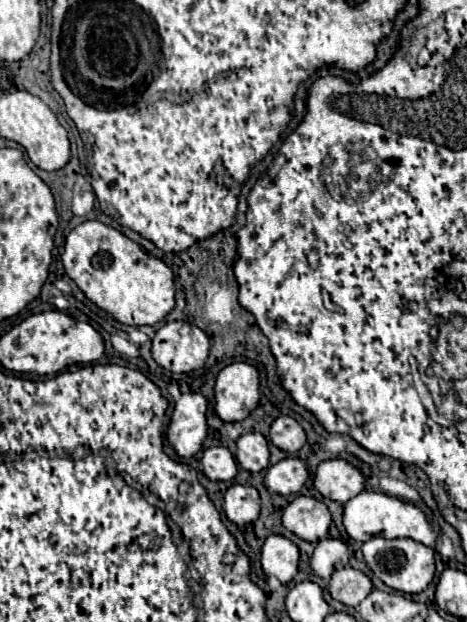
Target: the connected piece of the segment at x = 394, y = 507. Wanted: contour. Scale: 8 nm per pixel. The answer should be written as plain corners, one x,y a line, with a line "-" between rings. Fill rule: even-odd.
361,491
357,497
349,499
343,505
343,525
345,525
347,535
357,543
365,543
371,537
385,537
385,539
409,537
417,543
433,547
435,539
437,539
437,535
431,529
425,513
419,507
405,503
397,497
391,497
385,493
375,493
375,491

